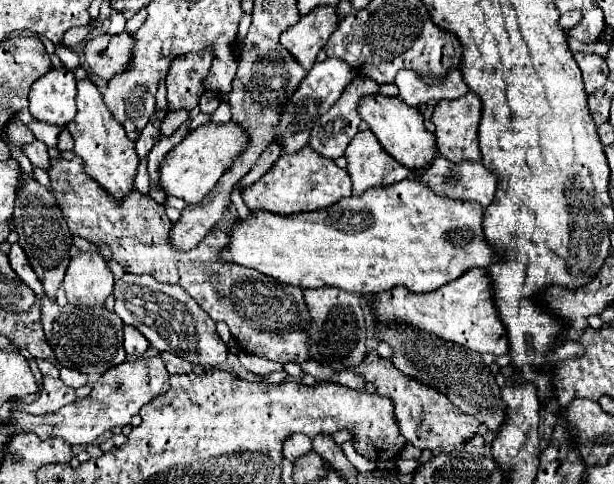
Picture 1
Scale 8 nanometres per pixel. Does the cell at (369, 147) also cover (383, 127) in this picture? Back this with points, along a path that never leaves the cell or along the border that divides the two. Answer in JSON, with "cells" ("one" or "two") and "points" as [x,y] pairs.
{"cells":"two","points":[[369,129],[377,137],[383,150],[412,173]]}

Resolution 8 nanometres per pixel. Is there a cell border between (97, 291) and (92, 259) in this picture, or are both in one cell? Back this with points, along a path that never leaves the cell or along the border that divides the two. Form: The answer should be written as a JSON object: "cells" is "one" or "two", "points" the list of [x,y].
{"cells":"one","points":[[98,274]]}

